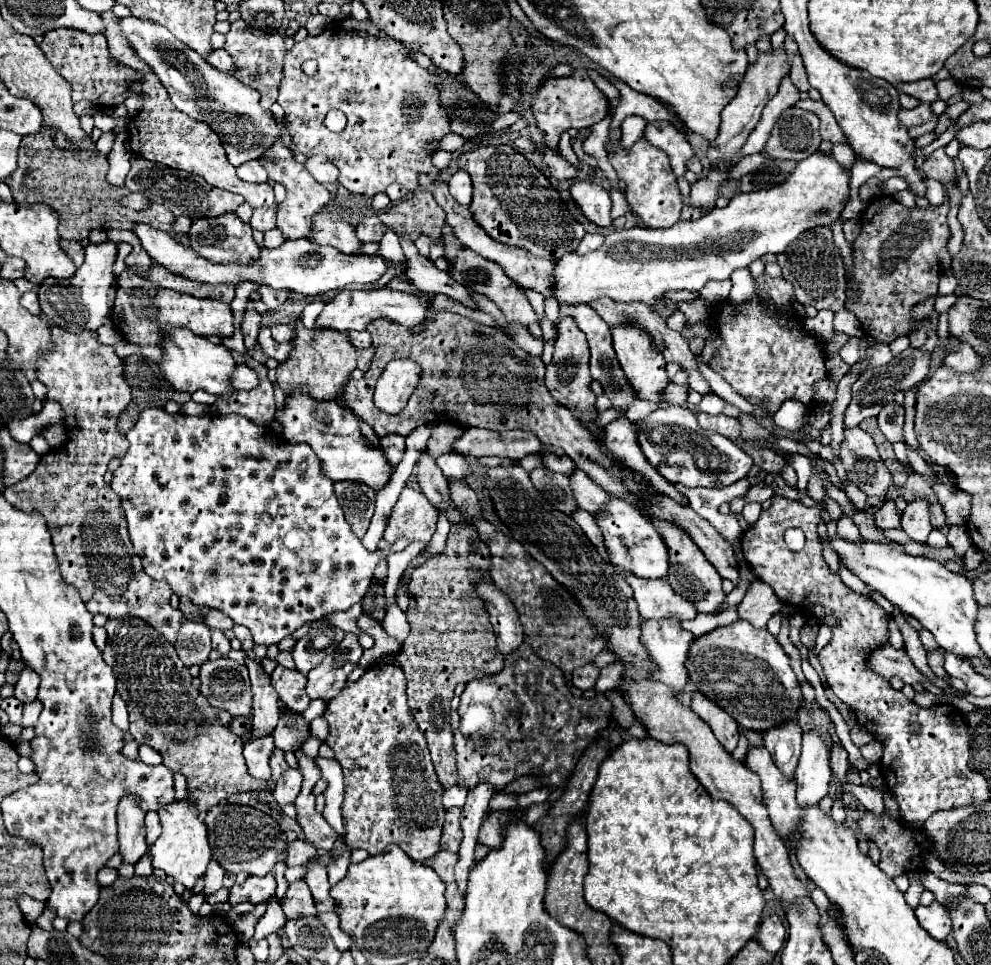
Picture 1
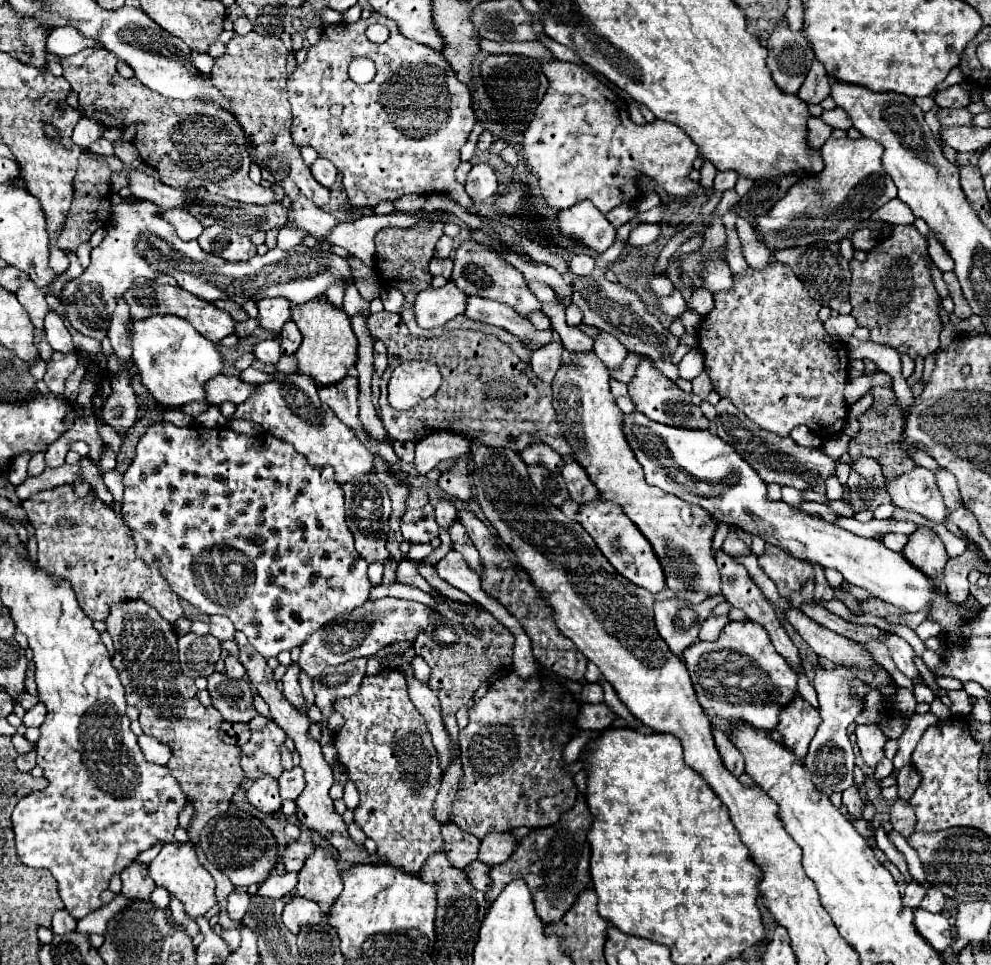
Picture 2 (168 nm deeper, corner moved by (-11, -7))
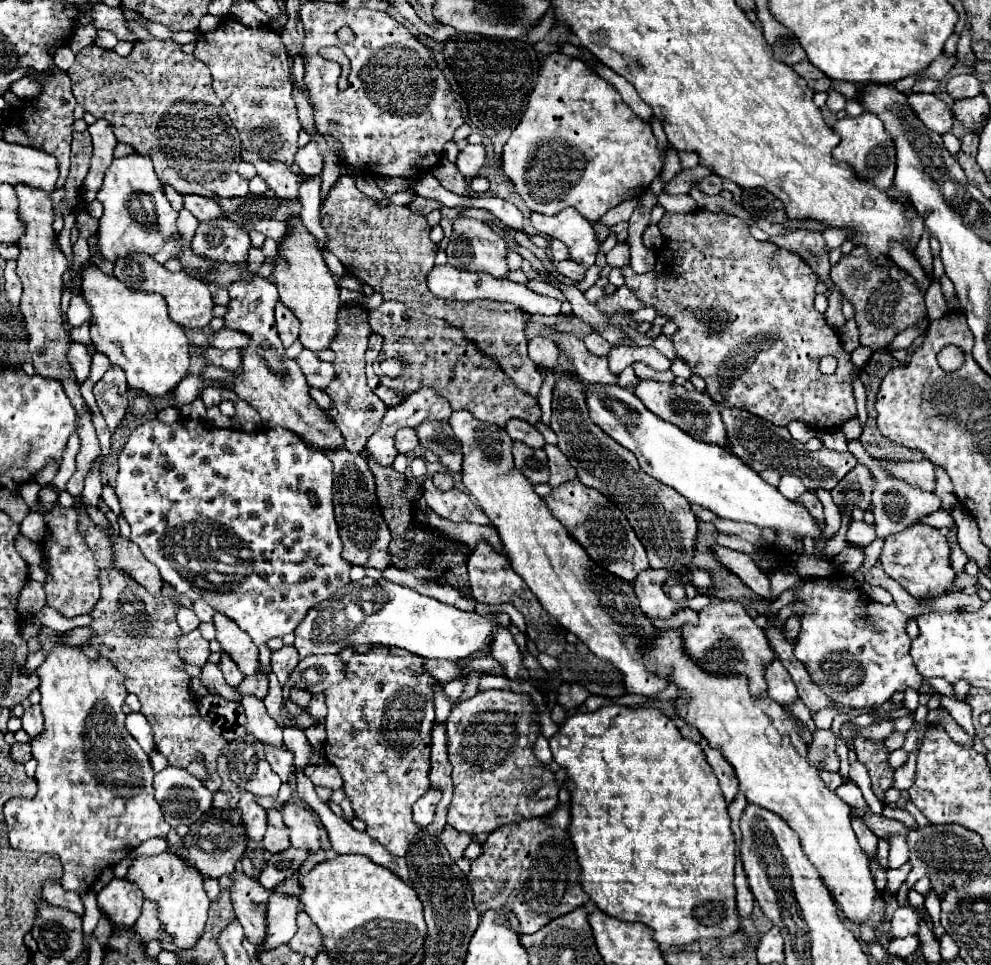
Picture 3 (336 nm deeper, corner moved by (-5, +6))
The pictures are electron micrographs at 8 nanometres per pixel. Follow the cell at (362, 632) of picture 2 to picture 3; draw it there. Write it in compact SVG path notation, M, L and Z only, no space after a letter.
M365 578L365 584L351 582L311 608L295 628L295 648L305 658L311 654L339 654L359 644L381 644L399 646L431 660L463 660L477 652L489 652L497 626L509 628L509 616L505 612L487 616L461 612L455 606L421 596L407 586L383 578Z

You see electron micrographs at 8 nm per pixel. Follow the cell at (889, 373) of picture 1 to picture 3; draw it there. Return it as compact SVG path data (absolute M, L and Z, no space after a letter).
M841 512L841 528L839 529L839 532L831 538L829 541L825 544L825 551L826 554L823 556L824 560L831 560L833 559L846 545L846 534L848 530L848 522L849 517L844 513Z

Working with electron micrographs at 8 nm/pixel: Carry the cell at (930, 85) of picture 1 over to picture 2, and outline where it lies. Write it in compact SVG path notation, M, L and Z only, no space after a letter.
M953 85L945 91L937 91L933 95L933 101L937 107L967 107L969 101L969 93L965 89L961 89L959 85Z

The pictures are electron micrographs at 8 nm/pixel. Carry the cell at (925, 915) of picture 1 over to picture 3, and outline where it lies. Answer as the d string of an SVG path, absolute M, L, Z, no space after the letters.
M897 908L893 918L891 918L891 928L889 934L891 938L903 938L909 934L917 934L919 930L919 914L923 914L923 910L917 908Z

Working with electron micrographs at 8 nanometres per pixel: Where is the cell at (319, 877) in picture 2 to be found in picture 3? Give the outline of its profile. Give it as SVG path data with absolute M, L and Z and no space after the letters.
M287 800L279 810L283 814L285 826L289 828L291 846L295 848L305 846L309 848L311 854L315 854L321 848L321 844L319 844L319 828L315 824L311 810L295 800Z

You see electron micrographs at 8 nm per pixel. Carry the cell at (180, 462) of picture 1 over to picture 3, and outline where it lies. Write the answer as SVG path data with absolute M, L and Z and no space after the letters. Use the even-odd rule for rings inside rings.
M149 420L131 432L123 452L119 454L115 494L123 508L123 516L131 526L131 542L135 542L143 556L157 566L161 578L169 582L179 594L185 594L191 600L205 600L213 610L231 618L245 634L249 634L255 644L265 644L271 638L283 638L285 634L291 634L315 604L323 602L333 592L349 584L351 564L341 558L343 544L339 540L339 528L333 514L333 464L327 456L307 448L297 434L285 428L243 432L233 428L215 428L205 420L177 420L173 424ZM213 572L225 574L227 578L213 578Z

